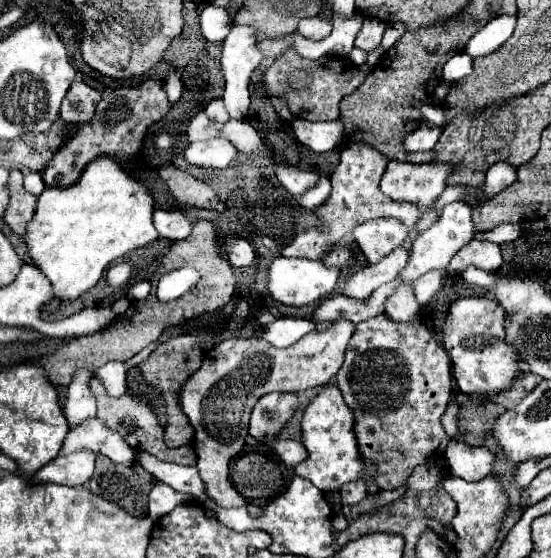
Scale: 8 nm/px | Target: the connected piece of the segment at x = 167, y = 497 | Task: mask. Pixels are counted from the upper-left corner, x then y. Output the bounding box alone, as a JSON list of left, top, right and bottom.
[148,482,192,522]

